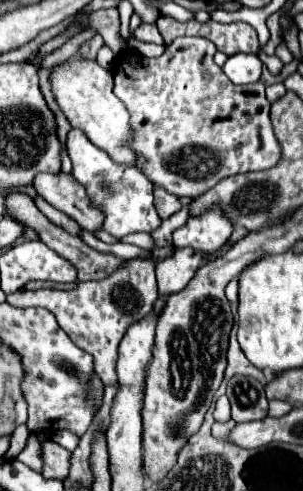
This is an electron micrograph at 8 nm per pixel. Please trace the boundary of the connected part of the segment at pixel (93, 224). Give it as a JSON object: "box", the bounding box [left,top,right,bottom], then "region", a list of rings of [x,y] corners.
{"box":[33,173,103,231],"region":[[[39,173],[33,187],[45,201],[73,217],[83,229],[97,231],[101,227],[103,213],[91,207],[83,185],[79,185],[71,173]]]}

